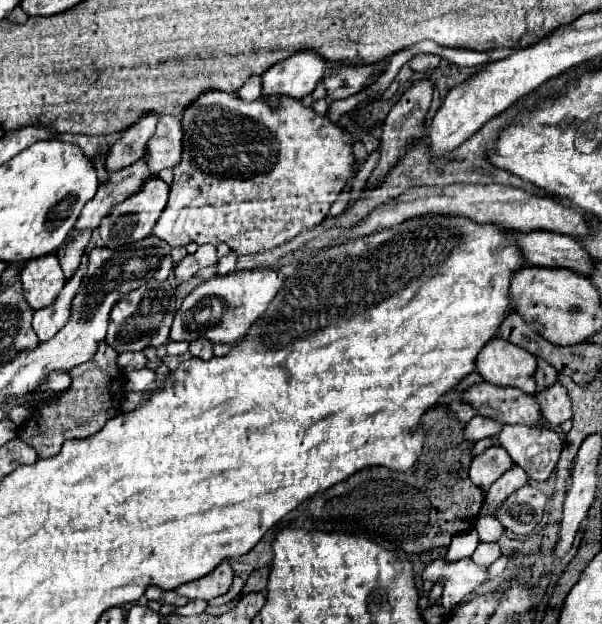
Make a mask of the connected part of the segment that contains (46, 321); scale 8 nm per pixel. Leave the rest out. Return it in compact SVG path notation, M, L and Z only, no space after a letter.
M85 255L81 259L81 267L79 267L77 275L73 275L73 279L69 279L69 283L65 283L61 295L57 297L57 303L53 303L53 307L45 307L45 311L35 311L33 331L37 333L39 341L47 341L53 335L57 335L57 331L69 321L71 303L83 285L83 277L85 277Z

